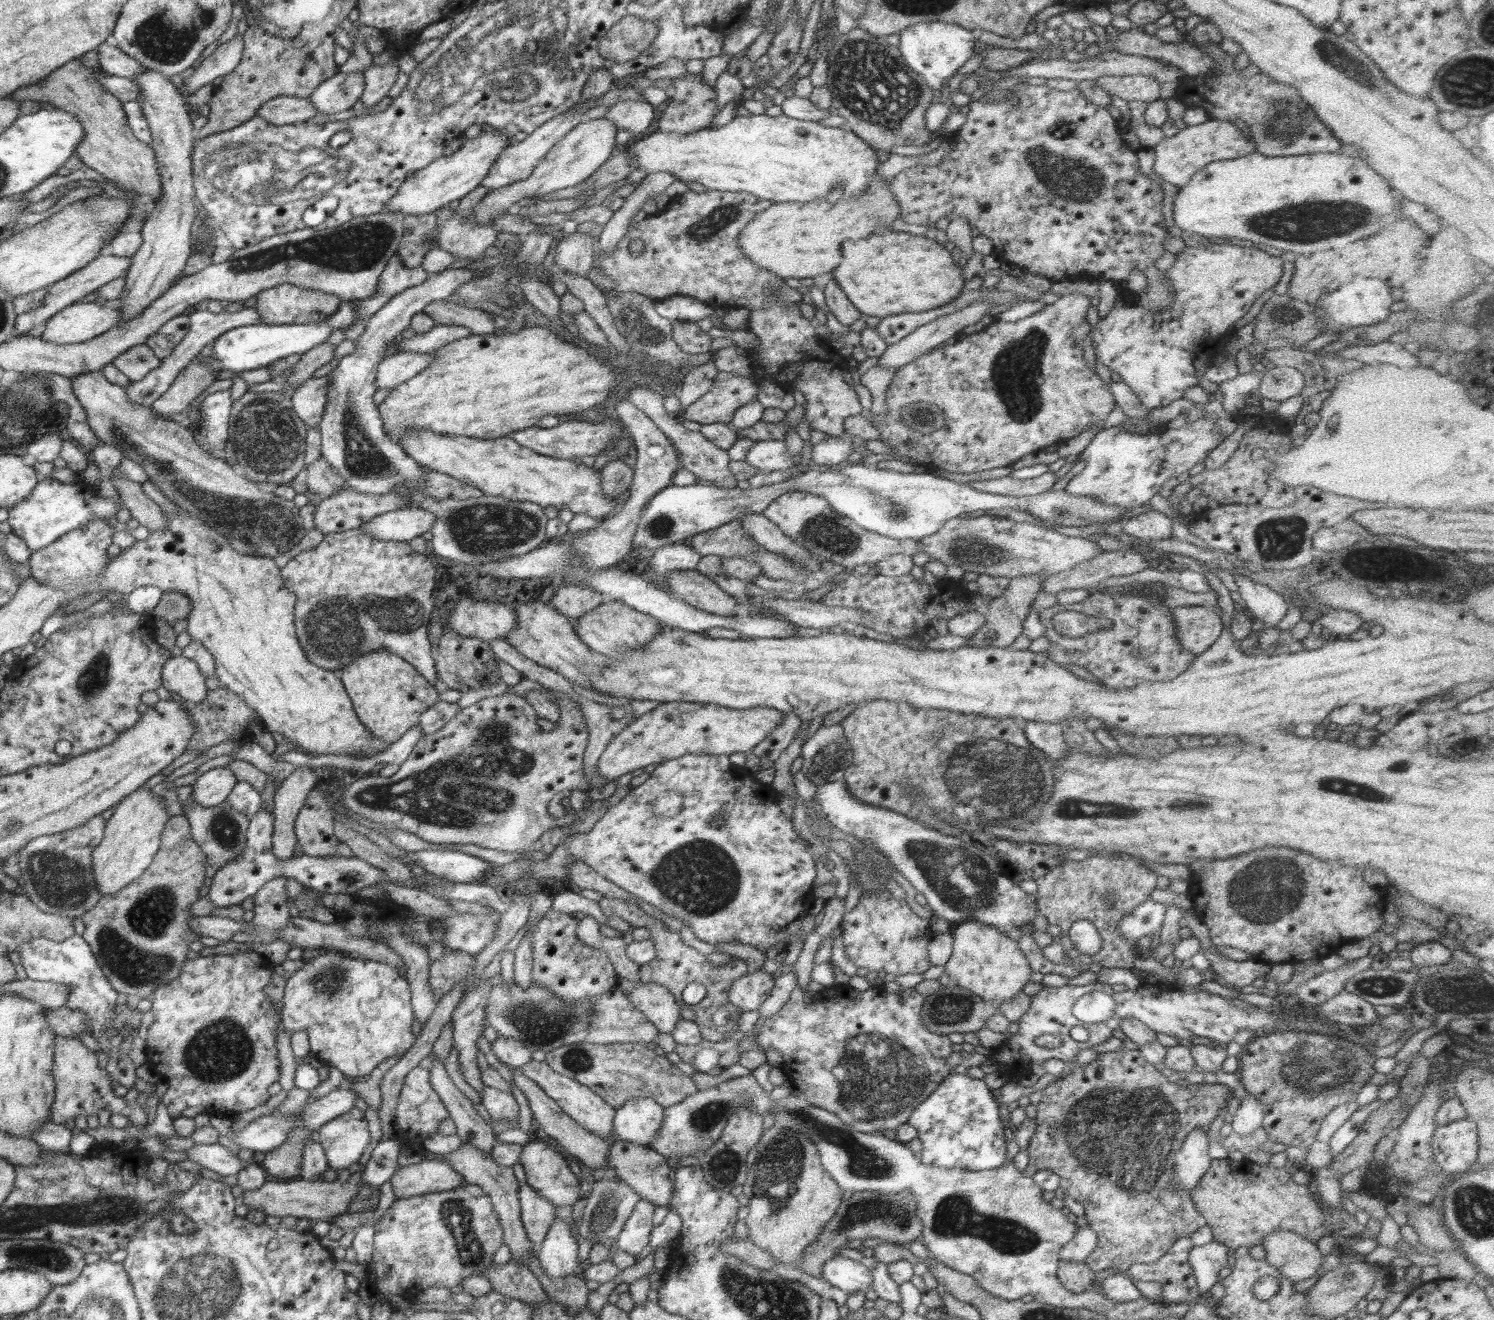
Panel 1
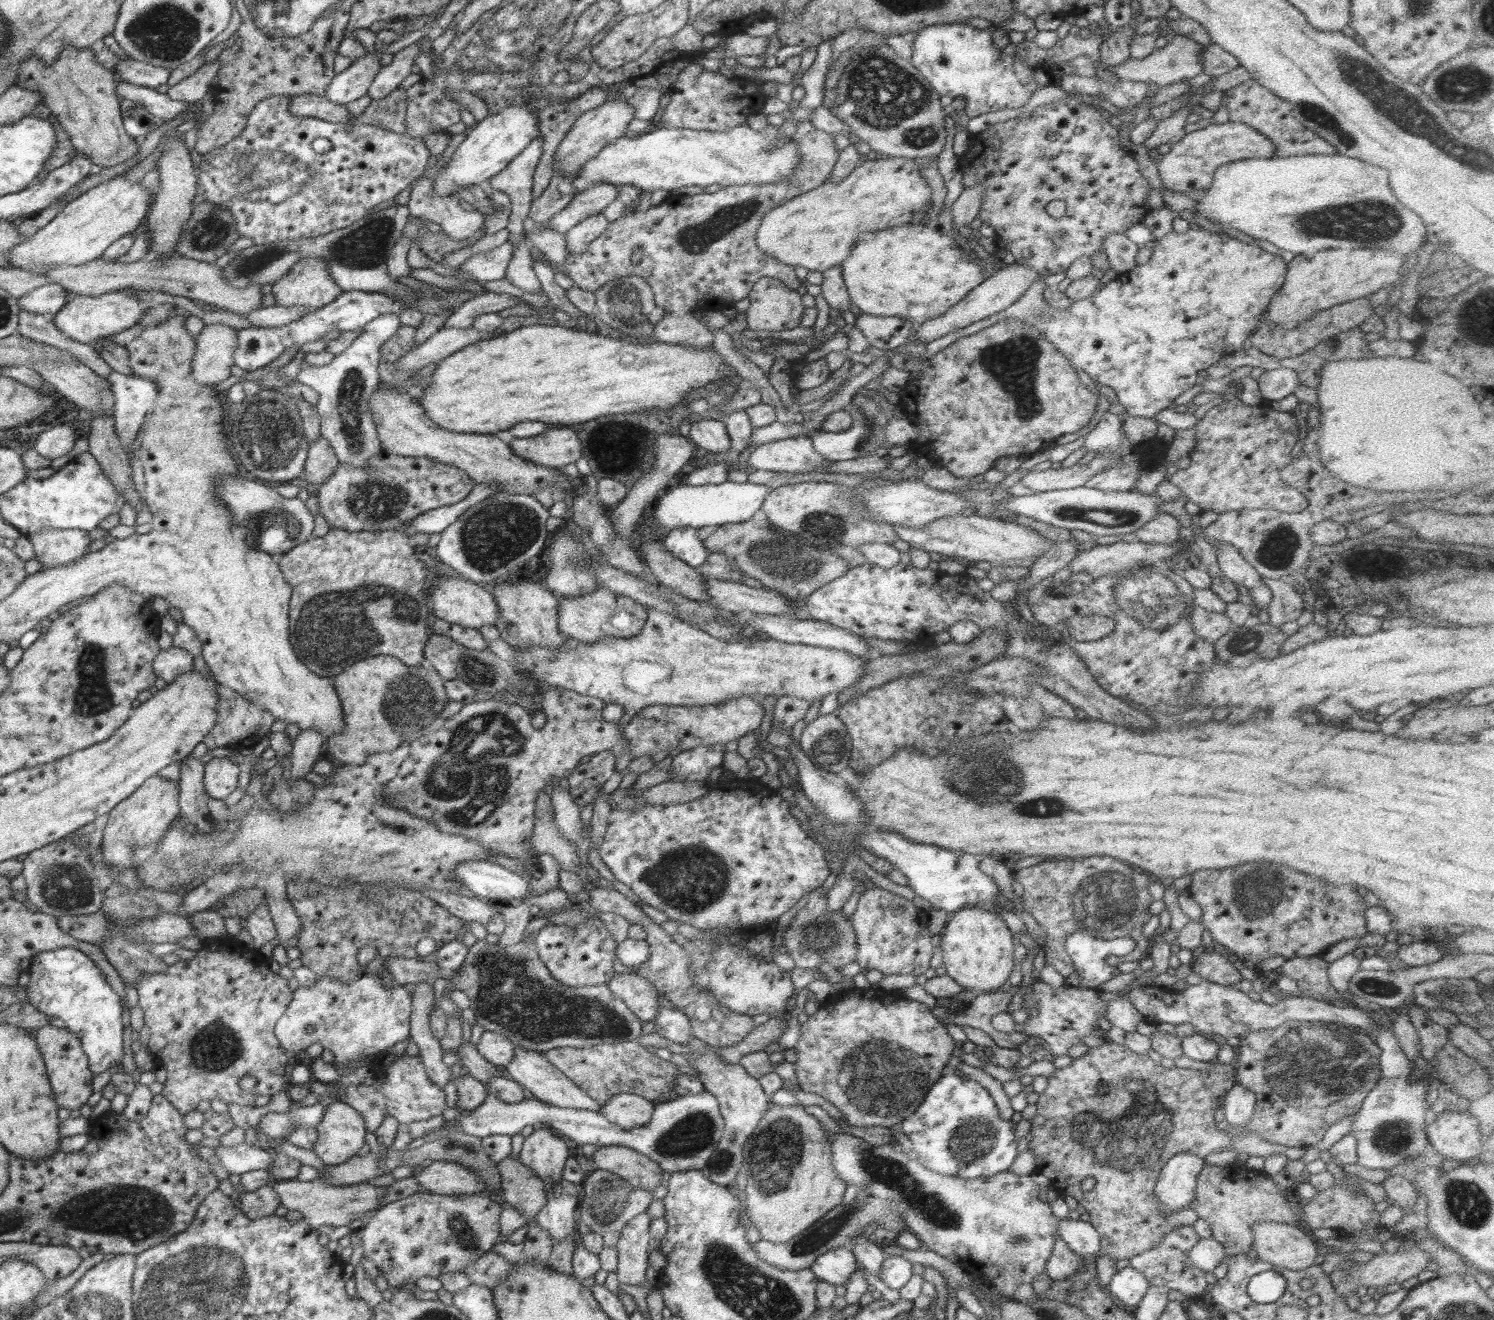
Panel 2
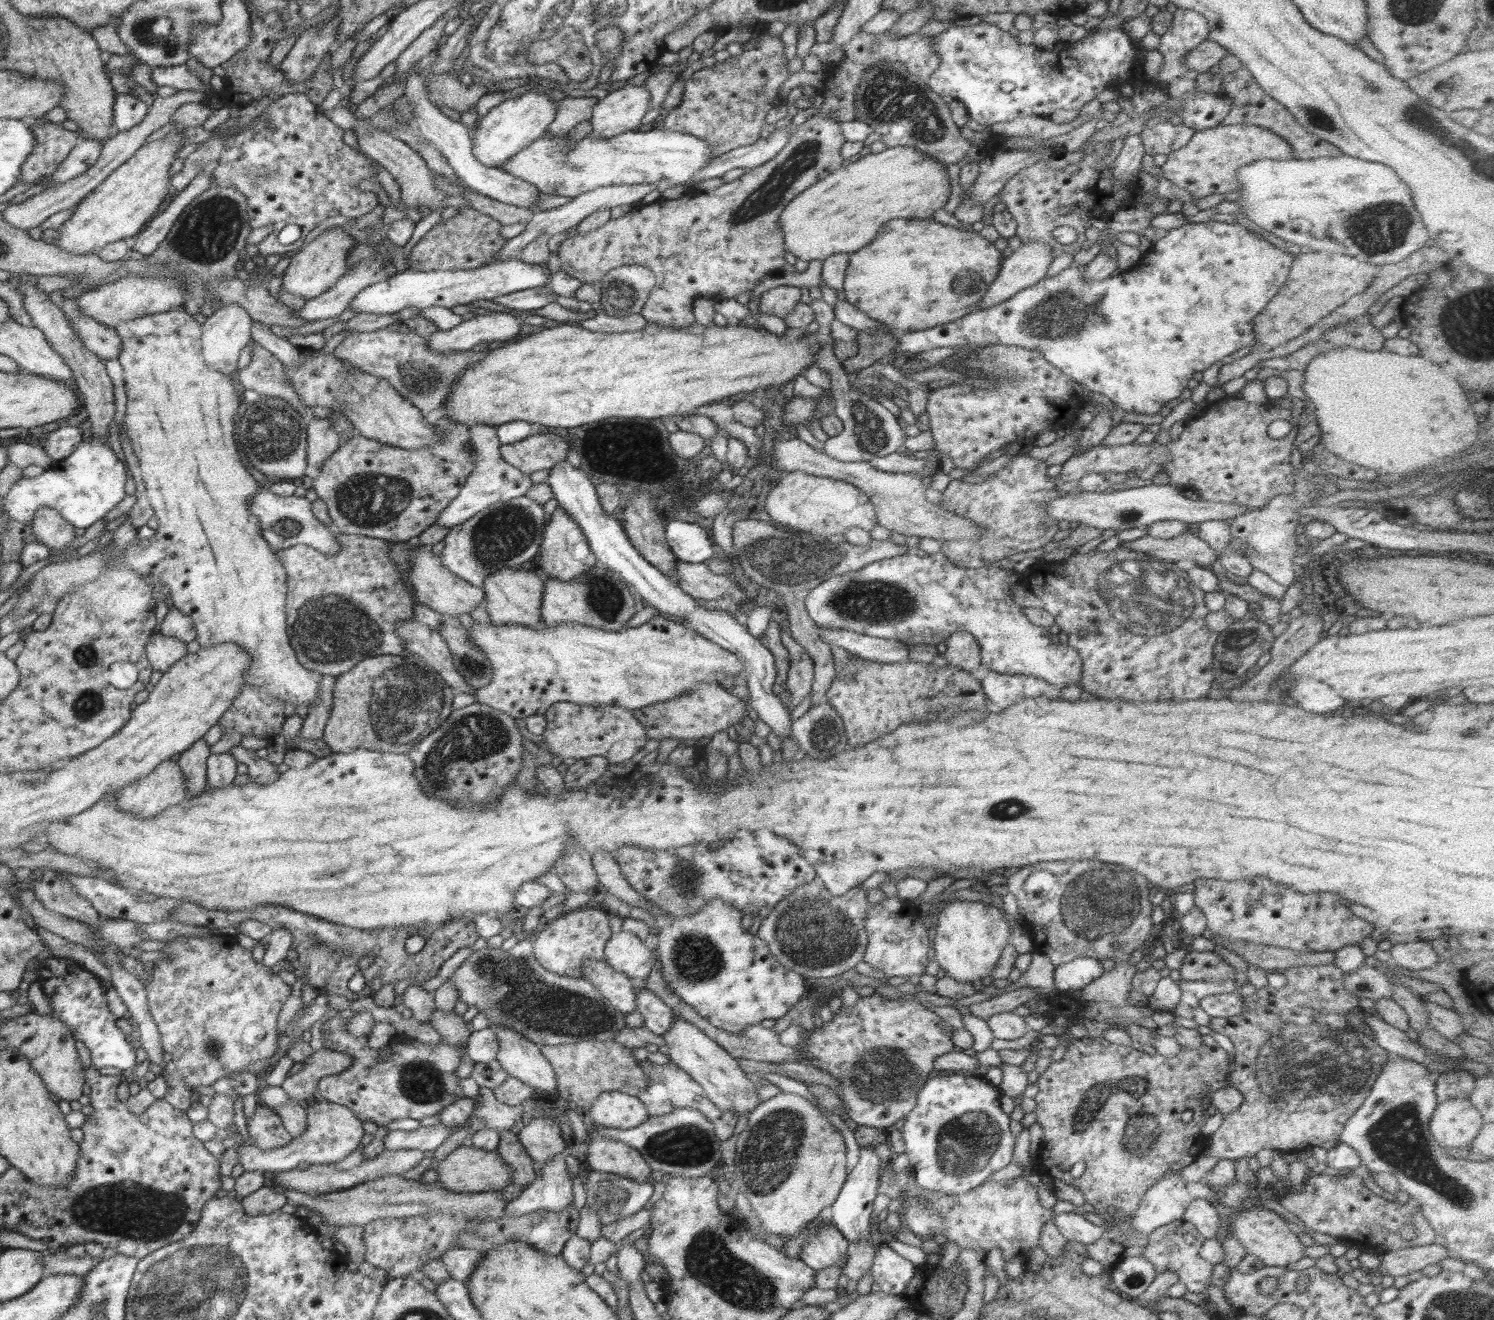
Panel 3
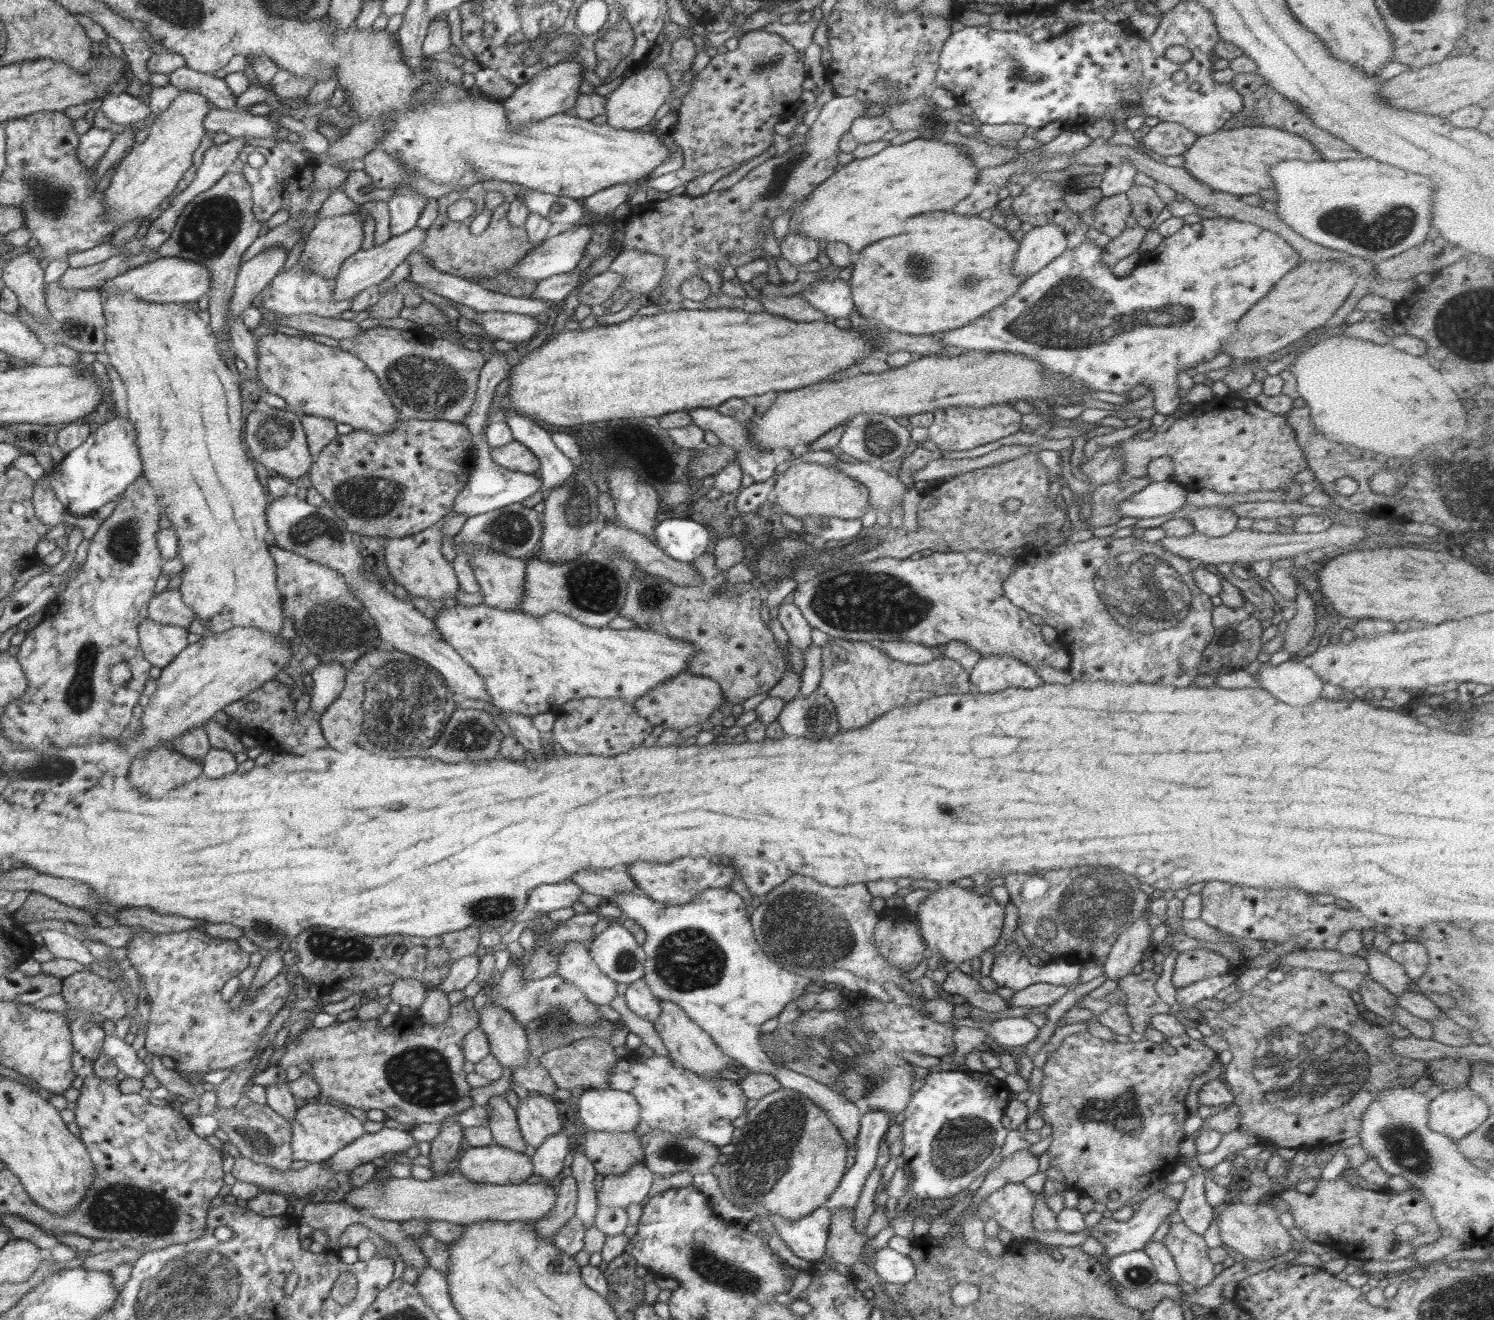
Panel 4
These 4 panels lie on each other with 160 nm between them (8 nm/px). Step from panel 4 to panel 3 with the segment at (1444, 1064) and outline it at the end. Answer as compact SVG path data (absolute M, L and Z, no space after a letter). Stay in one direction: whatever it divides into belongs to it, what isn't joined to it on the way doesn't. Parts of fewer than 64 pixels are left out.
M1468 1069L1448 1071L1435 1077L1435 1093L1439 1103L1448 1099L1470 1098L1475 1087L1475 1073Z

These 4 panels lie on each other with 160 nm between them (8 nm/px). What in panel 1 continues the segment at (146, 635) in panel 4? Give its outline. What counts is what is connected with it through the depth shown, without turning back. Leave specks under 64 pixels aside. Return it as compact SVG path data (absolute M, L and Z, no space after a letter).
M184 655L171 656L162 670L162 688L178 694L187 703L200 705L208 696L205 676L198 669L196 662Z

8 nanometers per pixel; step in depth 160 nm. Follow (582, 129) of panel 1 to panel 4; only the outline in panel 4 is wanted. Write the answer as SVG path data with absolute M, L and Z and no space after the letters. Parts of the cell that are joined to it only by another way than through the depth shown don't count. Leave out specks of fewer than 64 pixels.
M639 67L608 94L605 106L607 123L616 130L636 131L642 128L656 116L658 108L670 96L671 88L673 88L671 80L662 67Z

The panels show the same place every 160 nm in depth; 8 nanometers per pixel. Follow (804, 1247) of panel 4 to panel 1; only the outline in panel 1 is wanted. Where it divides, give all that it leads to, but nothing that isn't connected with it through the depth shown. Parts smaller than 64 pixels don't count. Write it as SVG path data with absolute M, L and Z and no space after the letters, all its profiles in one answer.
M835 1255L822 1265L822 1277L848 1294L862 1292L872 1296L872 1273L860 1260Z

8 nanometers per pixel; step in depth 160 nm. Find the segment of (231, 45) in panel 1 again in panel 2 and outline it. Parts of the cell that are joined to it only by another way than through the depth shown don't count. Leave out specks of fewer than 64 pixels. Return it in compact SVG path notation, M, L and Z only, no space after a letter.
M217 59L210 64L205 63L194 74L171 86L167 95L172 100L191 104L197 103L206 95L208 90L213 89L211 80L217 75L218 69L219 60Z

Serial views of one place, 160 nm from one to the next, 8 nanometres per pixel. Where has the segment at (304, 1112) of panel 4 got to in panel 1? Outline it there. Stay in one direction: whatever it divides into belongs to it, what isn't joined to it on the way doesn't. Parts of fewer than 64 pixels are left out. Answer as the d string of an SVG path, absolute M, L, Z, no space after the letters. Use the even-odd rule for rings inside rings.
M354 1107L316 1130L330 1168L348 1169L359 1162L371 1139L364 1113ZM220 1143L198 1144L190 1150L184 1151L187 1155L186 1160L195 1162L204 1169L216 1172L222 1177L238 1175L240 1170L245 1168L238 1155L232 1154Z

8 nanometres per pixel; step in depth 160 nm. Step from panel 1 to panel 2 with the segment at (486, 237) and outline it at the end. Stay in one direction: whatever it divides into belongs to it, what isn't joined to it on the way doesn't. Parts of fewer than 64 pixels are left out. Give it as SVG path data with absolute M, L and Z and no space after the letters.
M420 175L417 179L414 179L411 184L413 194L410 196L410 201L407 204L409 214L421 220L436 223L436 225L442 228L441 232L446 234L446 236L450 236L454 242L464 242L464 240L472 238L474 234L478 234L480 230L486 228L485 216L478 210L468 212L468 210L462 209L459 206L458 198L455 196L436 196L436 194L434 194L432 178Z

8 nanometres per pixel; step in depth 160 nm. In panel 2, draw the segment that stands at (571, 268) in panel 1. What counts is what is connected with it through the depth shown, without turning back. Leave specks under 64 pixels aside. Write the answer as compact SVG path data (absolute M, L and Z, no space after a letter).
M603 214L583 219L576 226L571 227L568 233L564 234L567 240L567 252L570 254L584 254L588 250L588 244L596 240L608 228L609 222Z

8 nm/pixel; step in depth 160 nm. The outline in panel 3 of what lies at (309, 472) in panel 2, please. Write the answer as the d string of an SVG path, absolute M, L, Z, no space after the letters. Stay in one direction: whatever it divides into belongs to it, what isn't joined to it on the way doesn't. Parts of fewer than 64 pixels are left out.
M311 418L307 423L307 466L320 470L322 463L342 444L341 436L326 419Z

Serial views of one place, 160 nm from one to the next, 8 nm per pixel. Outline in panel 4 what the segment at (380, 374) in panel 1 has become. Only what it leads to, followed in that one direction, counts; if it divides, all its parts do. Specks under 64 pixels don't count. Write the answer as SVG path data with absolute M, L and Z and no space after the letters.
M454 303L456 310L485 330L488 339L510 343L528 341L538 335L539 322L530 315L515 312L478 312L469 306Z

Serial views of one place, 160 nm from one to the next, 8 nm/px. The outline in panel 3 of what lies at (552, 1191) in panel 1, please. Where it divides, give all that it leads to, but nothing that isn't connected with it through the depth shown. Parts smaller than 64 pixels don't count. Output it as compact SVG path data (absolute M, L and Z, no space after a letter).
M533 1116L517 1136L528 1157L538 1162L538 1165L546 1164L550 1158L556 1158L566 1147L560 1125L551 1116Z

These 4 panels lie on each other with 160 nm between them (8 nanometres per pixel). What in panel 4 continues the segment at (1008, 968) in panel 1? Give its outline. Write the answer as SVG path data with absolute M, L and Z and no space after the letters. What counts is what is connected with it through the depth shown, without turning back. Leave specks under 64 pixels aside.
M943 883L932 891L913 915L919 933L932 955L950 960L957 966L961 962L974 962L976 966L982 954L991 951L1002 934L1004 908L991 895L976 895L954 883Z

